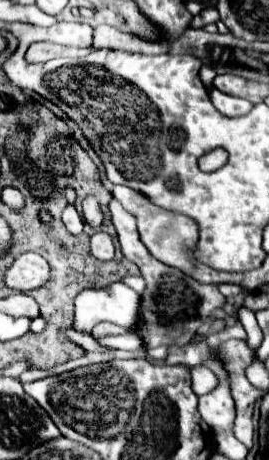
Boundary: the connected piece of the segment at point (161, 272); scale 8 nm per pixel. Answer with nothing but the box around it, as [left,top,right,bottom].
[109,201,224,347]

